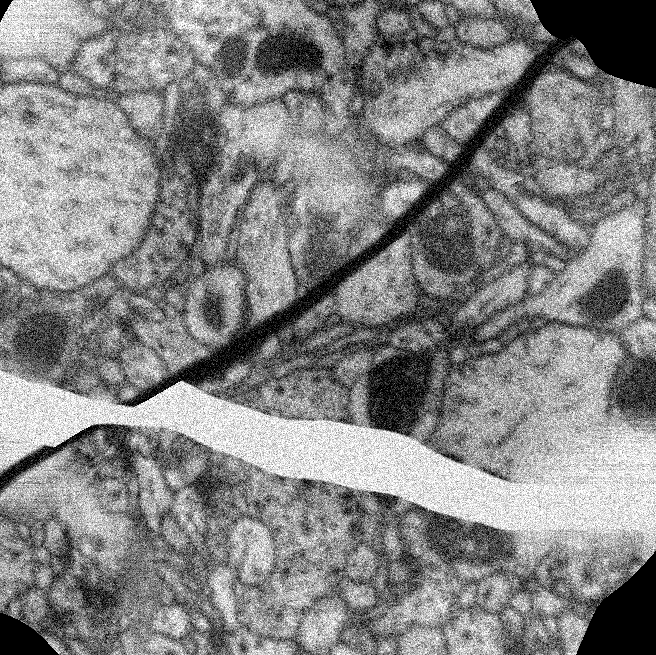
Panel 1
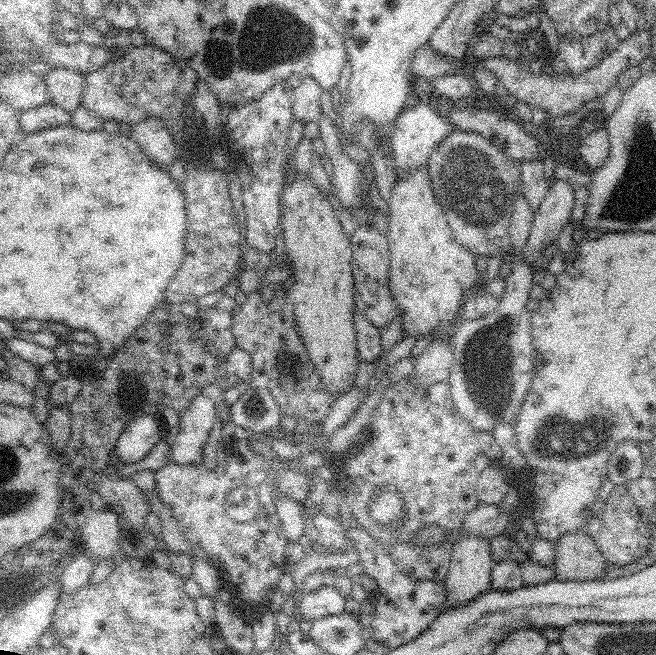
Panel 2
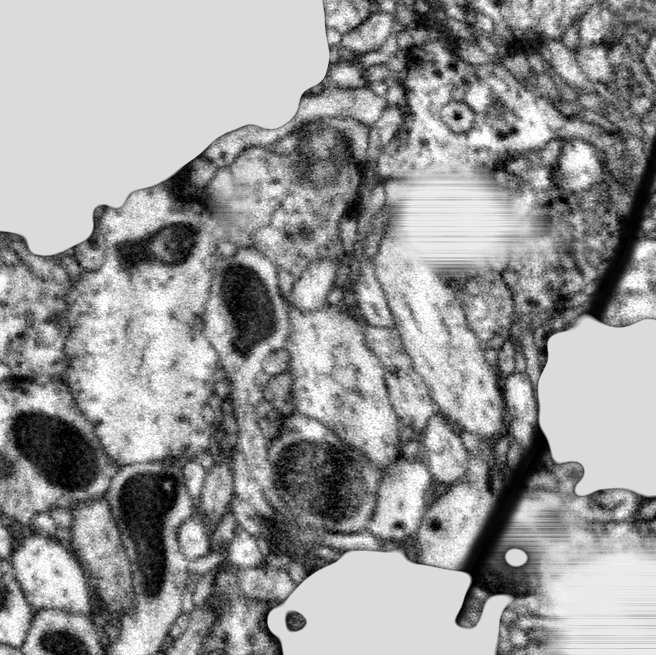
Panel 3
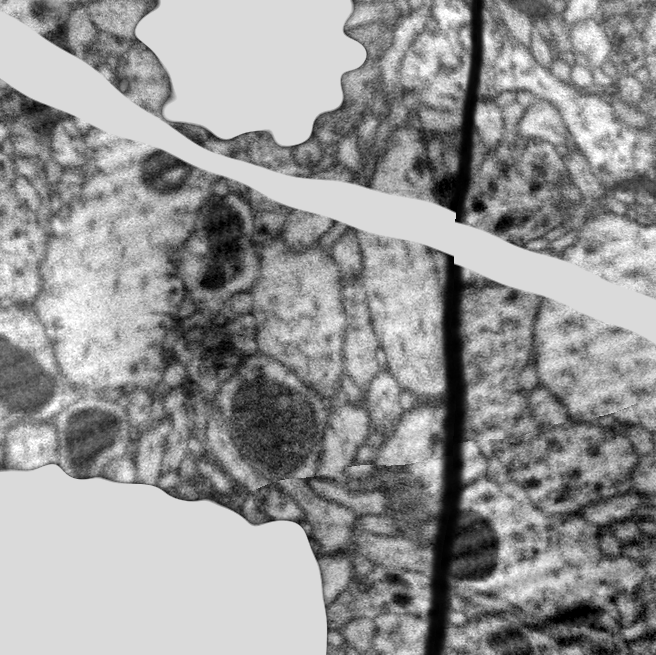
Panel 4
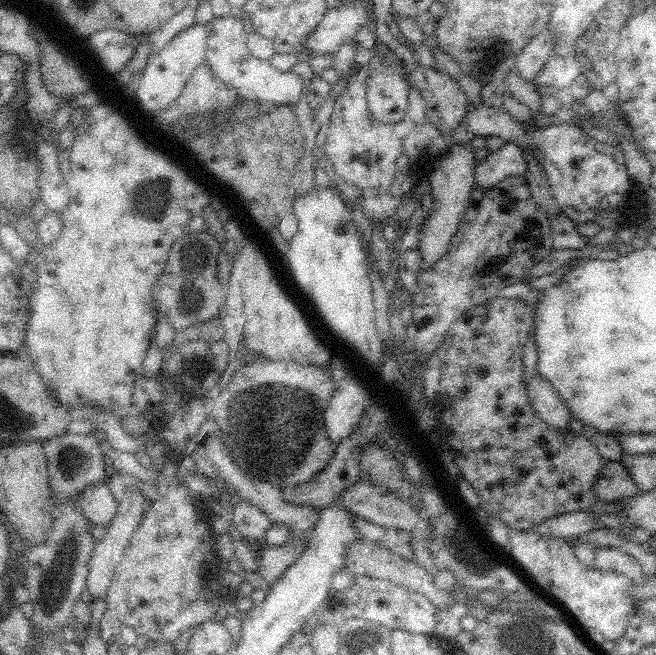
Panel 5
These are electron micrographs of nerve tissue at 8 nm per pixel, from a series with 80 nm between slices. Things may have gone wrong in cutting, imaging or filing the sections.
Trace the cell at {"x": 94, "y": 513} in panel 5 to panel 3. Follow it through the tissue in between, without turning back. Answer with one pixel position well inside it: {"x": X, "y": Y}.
{"x": 194, "y": 542}

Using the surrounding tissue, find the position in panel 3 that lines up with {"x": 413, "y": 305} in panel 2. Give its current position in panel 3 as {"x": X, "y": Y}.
{"x": 346, "y": 352}

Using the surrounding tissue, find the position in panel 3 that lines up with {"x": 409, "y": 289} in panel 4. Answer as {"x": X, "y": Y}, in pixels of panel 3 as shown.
{"x": 435, "y": 321}

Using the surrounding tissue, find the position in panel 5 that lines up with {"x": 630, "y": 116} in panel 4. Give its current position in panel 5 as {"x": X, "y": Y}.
{"x": 599, "y": 143}

